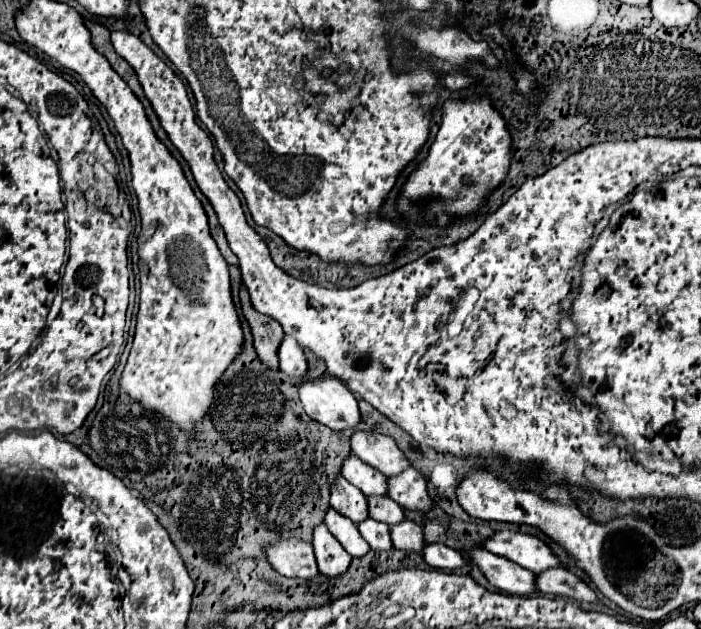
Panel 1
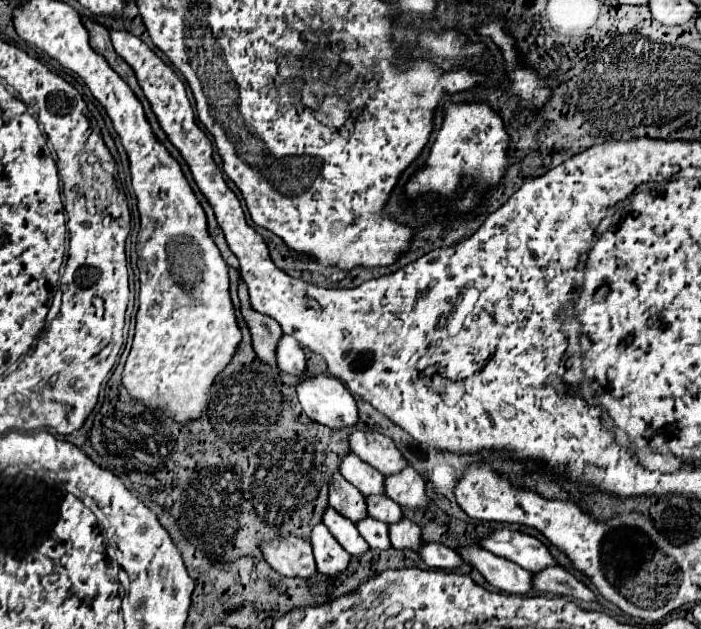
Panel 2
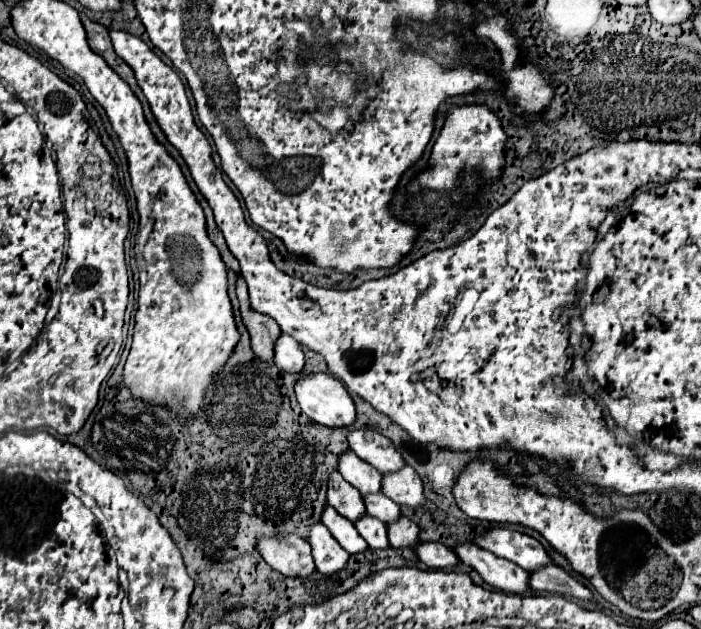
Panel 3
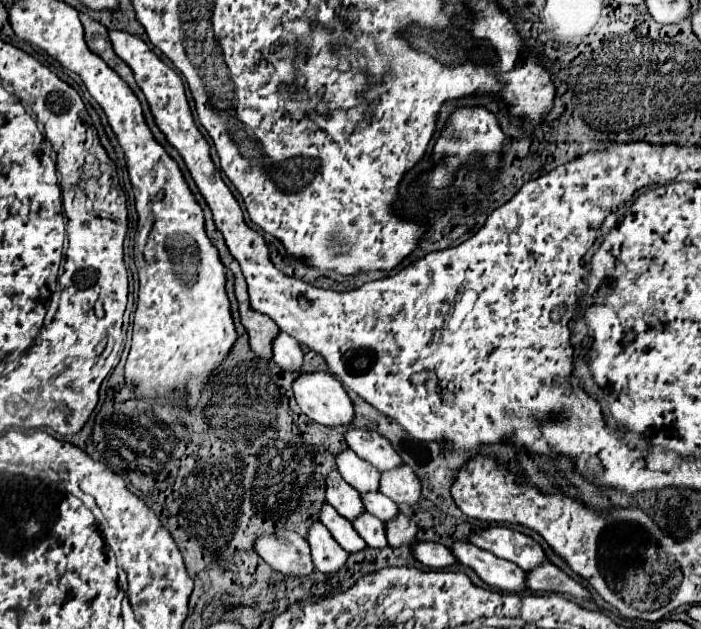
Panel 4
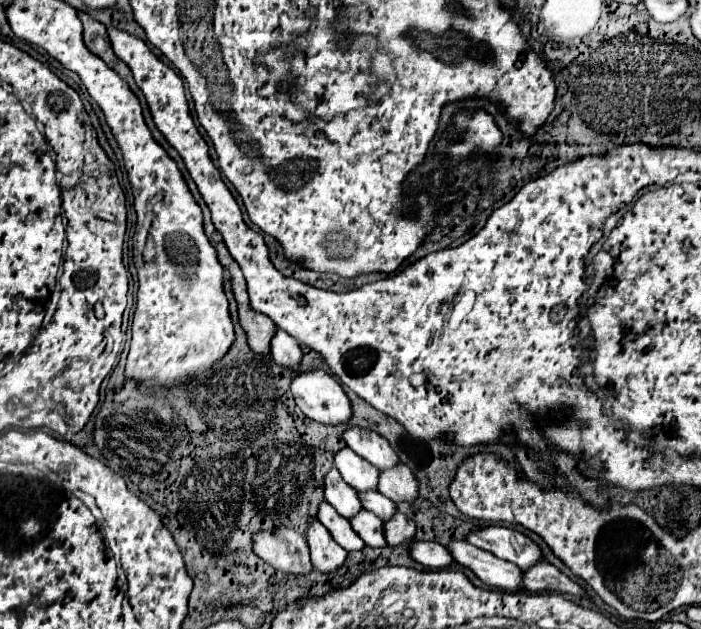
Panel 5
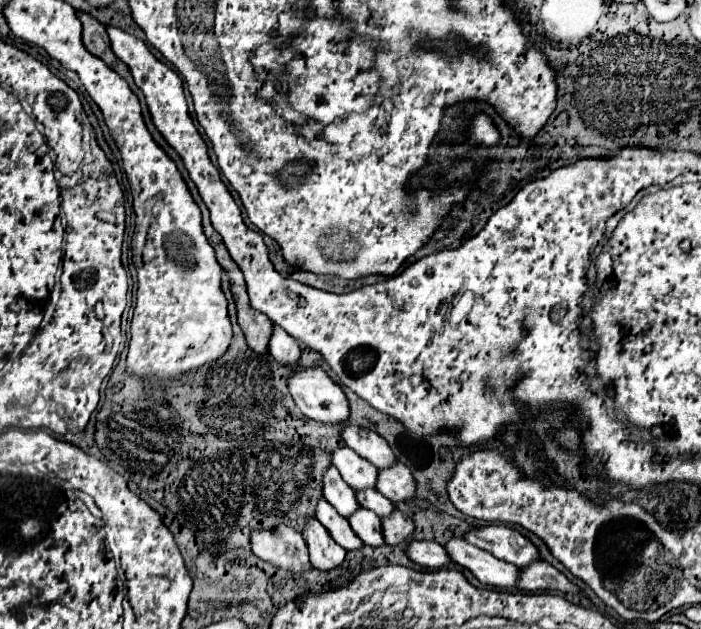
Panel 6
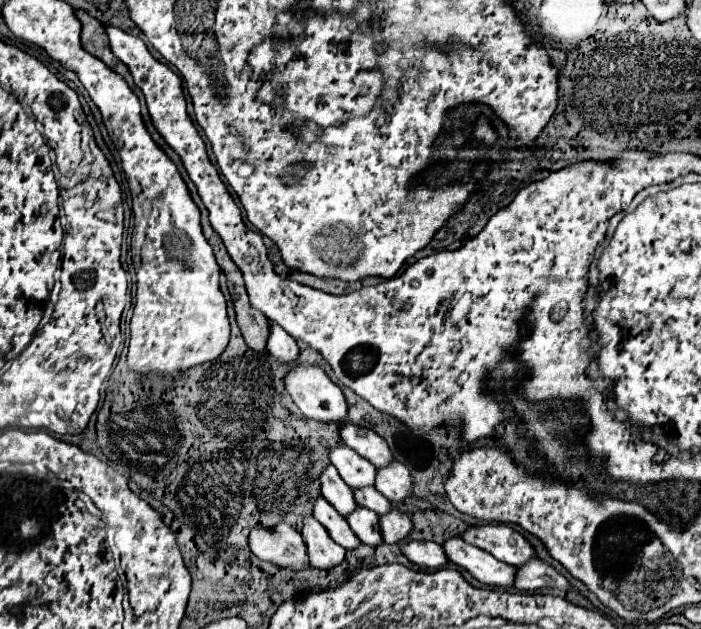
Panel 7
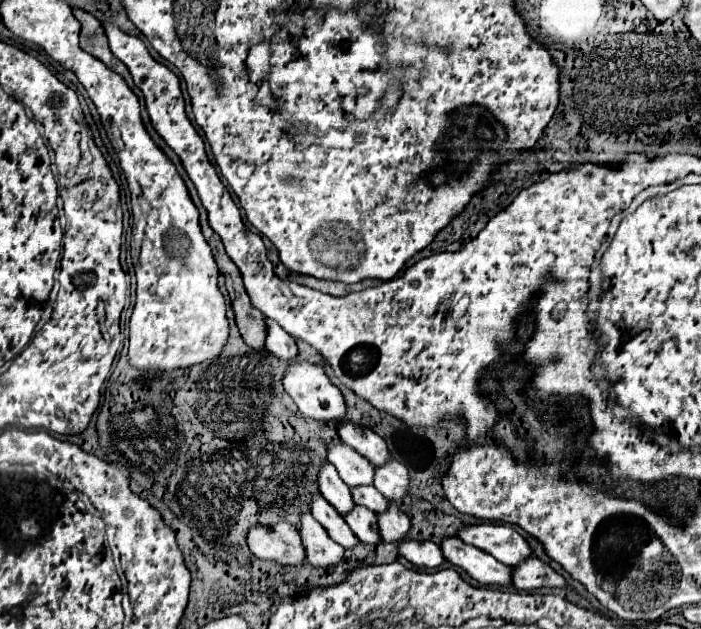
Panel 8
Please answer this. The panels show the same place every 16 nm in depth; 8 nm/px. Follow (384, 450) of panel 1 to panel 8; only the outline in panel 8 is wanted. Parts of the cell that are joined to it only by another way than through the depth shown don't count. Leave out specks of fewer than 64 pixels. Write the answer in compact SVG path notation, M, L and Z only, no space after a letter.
M344 422L338 426L338 436L344 444L352 446L360 456L370 460L374 466L384 466L386 462L392 460L392 454L388 450L384 438L380 438L370 428L362 428L358 424Z

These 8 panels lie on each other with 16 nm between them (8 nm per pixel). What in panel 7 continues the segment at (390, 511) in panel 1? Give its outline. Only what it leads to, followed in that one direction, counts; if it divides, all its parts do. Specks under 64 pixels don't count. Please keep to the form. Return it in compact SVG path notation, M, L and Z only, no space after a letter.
M362 488L362 490L354 490L356 502L360 506L366 506L368 510L376 512L378 516L384 516L384 512L392 510L392 502L388 498L384 498L376 488Z

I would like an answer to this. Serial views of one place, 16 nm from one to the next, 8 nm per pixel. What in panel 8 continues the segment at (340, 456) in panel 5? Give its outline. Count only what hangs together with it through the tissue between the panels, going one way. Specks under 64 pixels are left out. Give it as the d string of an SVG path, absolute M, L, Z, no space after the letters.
M334 444L328 448L328 460L336 466L340 478L350 488L374 484L374 466L364 460L354 448L348 448L346 444Z

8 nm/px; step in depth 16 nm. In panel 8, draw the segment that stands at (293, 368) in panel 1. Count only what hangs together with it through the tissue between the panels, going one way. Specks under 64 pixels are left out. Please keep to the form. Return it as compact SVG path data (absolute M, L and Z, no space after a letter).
M266 318L266 324L268 324L268 338L266 338L266 350L270 354L274 354L278 360L284 360L284 362L294 362L296 356L298 356L298 346L296 346L296 340L284 332L274 320L268 320Z

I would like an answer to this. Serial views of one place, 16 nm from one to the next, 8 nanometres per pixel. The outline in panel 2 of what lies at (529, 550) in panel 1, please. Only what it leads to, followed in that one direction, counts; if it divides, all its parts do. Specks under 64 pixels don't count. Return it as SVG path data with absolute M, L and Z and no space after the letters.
M508 528L494 530L494 534L480 540L480 546L496 556L516 562L518 566L530 572L540 572L544 568L558 566L558 560L538 538L522 532L512 532Z

